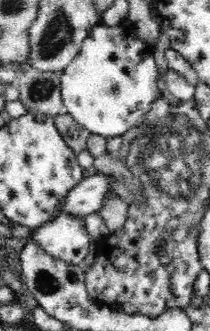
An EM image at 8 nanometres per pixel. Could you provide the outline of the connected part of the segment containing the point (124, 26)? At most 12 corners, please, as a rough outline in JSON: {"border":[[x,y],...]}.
{"border":[[97,24],[61,74],[91,134],[140,126],[161,98],[150,43]]}

